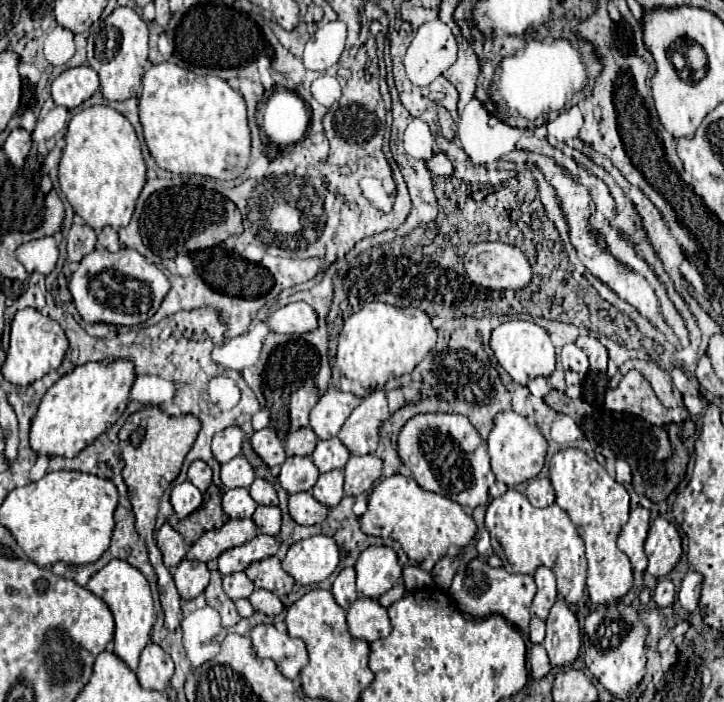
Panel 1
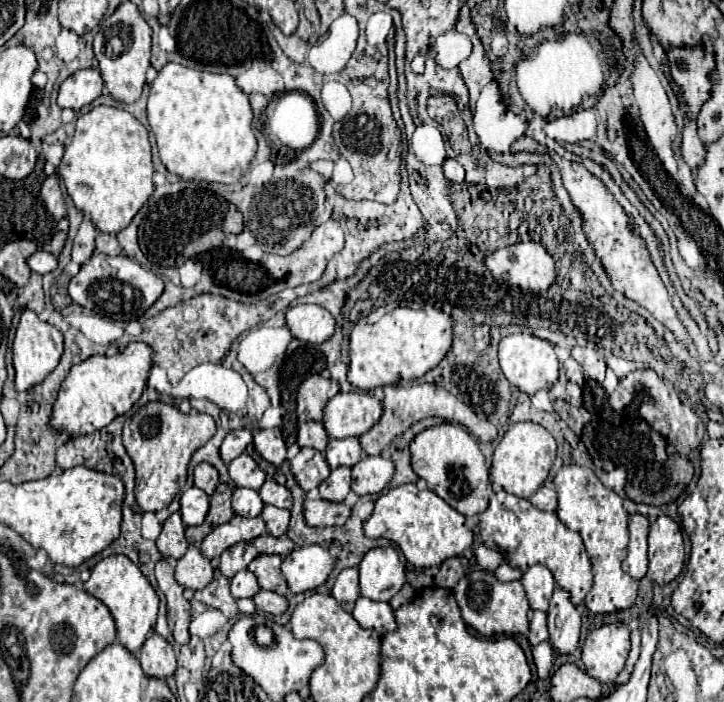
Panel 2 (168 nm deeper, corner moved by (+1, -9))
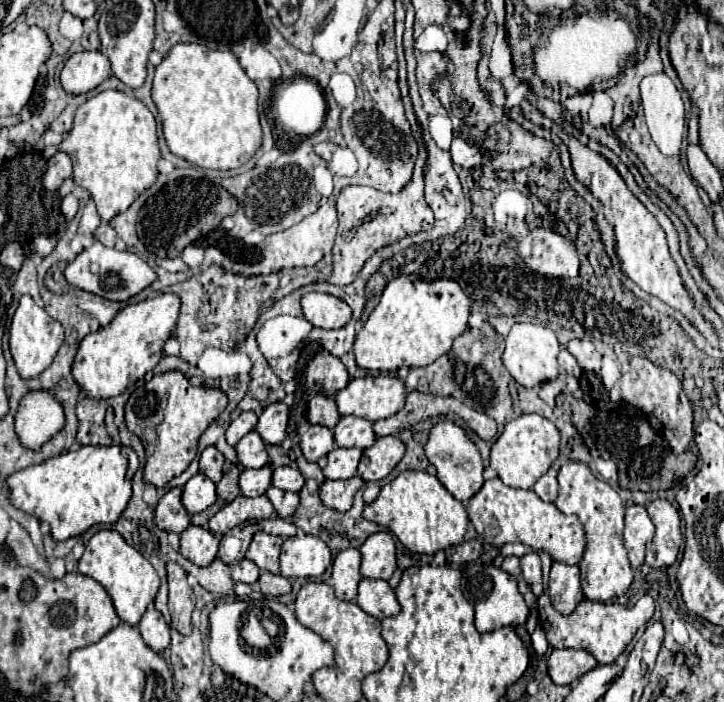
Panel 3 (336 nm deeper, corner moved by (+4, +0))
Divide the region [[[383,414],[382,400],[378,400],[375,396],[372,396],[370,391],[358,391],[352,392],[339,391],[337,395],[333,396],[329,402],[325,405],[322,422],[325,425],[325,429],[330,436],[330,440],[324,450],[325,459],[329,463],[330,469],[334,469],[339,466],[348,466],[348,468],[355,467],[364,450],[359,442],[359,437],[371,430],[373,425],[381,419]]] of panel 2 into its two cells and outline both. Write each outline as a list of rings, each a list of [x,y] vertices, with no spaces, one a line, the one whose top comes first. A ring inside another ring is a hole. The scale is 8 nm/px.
[[[354,390],[346,394],[339,391],[325,405],[322,422],[330,438],[343,439],[362,436],[373,428],[373,425],[381,419],[382,414],[382,400],[378,400],[375,396],[372,396],[370,391]]]
[[[359,437],[330,438],[324,450],[324,456],[329,463],[330,469],[339,466],[355,467],[364,454]]]

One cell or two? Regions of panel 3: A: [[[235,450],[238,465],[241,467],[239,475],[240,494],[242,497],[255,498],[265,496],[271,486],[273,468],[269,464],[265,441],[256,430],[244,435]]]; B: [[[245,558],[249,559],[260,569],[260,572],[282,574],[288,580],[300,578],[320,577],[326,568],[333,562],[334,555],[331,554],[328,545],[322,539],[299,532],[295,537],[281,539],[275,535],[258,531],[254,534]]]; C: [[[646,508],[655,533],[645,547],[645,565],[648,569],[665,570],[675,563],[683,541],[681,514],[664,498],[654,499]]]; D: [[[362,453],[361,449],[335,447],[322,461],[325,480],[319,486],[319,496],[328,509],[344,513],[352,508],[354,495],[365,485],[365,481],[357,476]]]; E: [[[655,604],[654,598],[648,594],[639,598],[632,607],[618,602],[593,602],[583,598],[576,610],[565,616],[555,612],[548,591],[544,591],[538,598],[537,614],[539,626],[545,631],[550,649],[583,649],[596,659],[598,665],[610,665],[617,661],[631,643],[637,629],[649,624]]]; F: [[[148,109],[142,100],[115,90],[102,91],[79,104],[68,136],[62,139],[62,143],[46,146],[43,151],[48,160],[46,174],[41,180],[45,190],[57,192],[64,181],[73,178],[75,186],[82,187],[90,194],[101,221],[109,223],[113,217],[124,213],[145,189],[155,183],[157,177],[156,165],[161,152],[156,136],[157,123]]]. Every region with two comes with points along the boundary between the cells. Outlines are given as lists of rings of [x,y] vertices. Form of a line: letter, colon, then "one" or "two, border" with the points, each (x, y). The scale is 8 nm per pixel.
A: two, border (269, 465), (266, 464), (260, 468), (242, 469)
B: two, border (284, 540), (281, 544), (278, 558), (279, 573)
C: one
D: two, border (356, 476), (345, 479), (325, 480)
E: one
F: two, border (47, 158), (55, 152), (64, 152), (71, 162), (73, 177)

